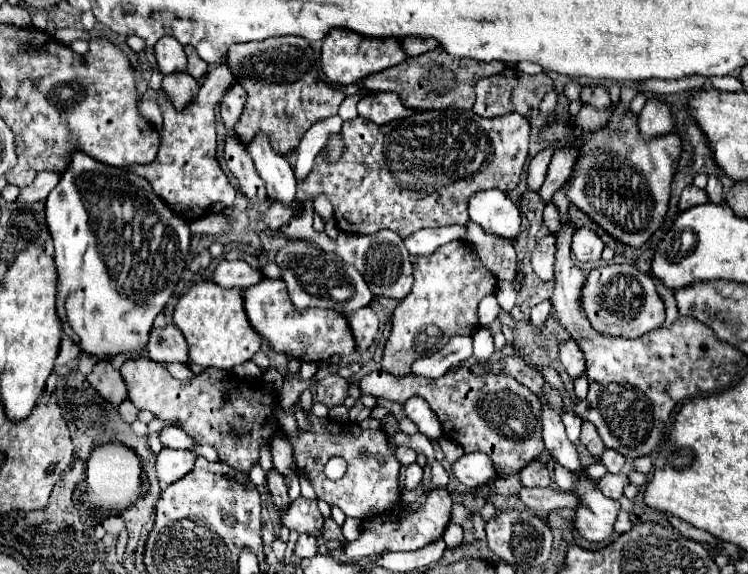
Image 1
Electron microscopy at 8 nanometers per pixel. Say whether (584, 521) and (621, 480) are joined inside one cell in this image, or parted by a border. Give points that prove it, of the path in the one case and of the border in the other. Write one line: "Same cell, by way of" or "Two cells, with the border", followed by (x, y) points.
Two cells, with the border (596, 480), (595, 487), (598, 488), (598, 490), (601, 493), (603, 493), (605, 497), (608, 497), (609, 499), (619, 500)

